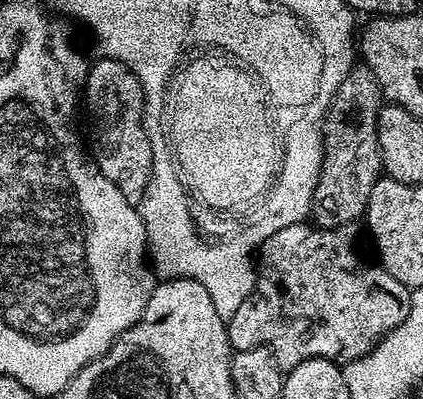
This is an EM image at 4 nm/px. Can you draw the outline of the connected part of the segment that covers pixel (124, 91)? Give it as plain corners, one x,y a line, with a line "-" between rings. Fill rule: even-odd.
108,57
96,60
88,68
81,90
82,104
87,104
87,125
91,128
89,153
95,166
125,195
129,204
138,206
147,194
153,171
153,147
143,125
143,88
129,67

